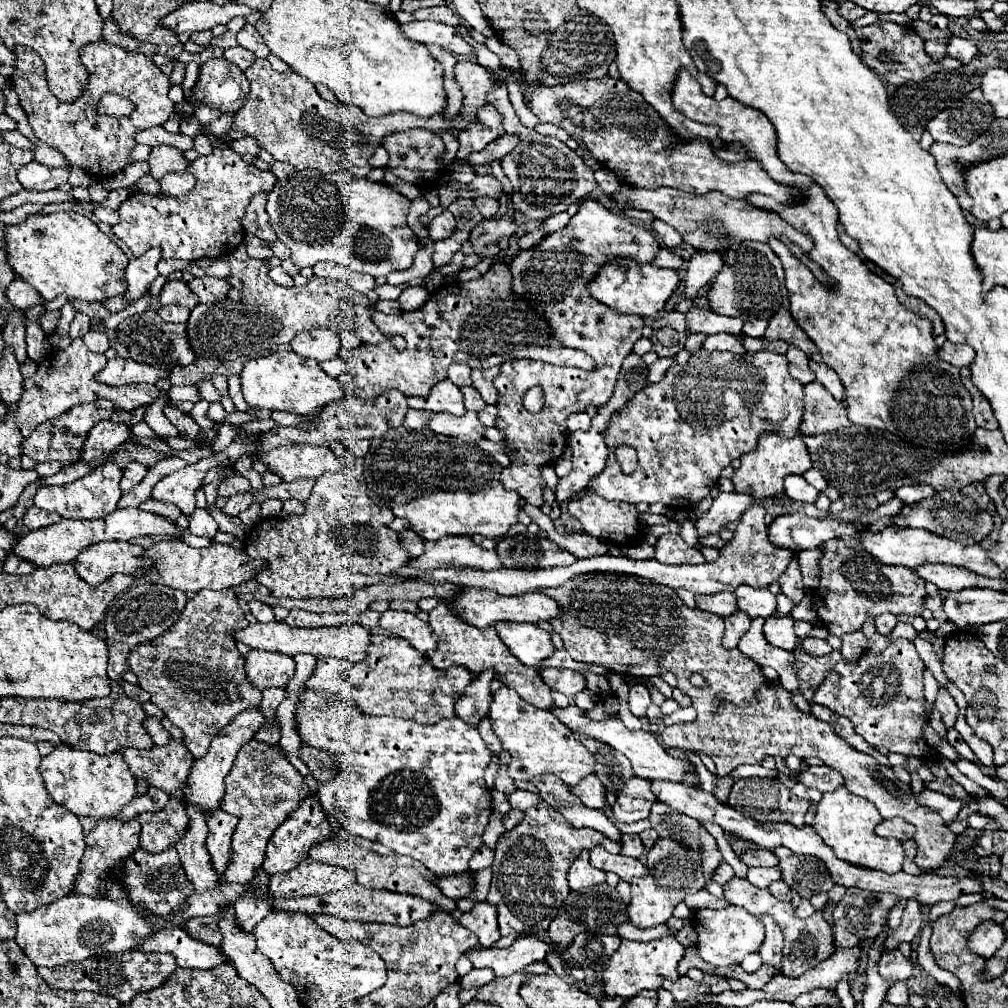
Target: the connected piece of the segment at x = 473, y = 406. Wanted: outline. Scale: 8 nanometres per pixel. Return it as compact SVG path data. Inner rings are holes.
M465 386L465 388L461 388L461 392L463 392L463 396L465 396L465 408L467 408L467 410L479 412L479 410L485 408L485 400L481 400L479 392L477 392L473 386Z

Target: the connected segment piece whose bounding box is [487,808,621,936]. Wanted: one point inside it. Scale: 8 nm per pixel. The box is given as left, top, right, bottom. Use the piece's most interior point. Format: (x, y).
(529, 884)

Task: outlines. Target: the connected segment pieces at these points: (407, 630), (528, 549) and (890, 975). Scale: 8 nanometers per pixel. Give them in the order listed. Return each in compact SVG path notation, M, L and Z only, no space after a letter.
M387 610L387 612L381 614L379 624L391 636L405 638L423 656L431 656L437 648L437 640L439 640L437 634L433 632L433 628L427 622L419 620L415 614Z
M517 534L497 542L497 556L505 568L547 568L569 566L575 556L541 536Z
M889 950L879 960L879 974L889 980L889 984L897 980L907 980L913 976L913 962L905 958L899 950Z

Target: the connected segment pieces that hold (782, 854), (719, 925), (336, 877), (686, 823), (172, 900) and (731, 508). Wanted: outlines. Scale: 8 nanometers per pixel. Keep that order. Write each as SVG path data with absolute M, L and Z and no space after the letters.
M777 848L775 856L779 858L779 866L783 872L783 882L795 888L803 898L811 898L819 892L829 892L833 888L833 880L825 864L821 864L815 856L799 856L789 848Z
M727 906L723 910L697 910L693 918L693 926L697 930L697 950L699 956L713 964L713 966L731 966L731 964L741 964L745 954L757 952L763 938L765 938L765 928L761 920L745 912L745 908L739 906Z
M305 858L297 868L285 874L273 874L269 880L269 892L273 898L299 898L329 894L347 886L351 888L353 884L357 884L357 880L353 880L353 872Z
M663 802L653 804L649 822L661 838L671 838L677 844L681 844L683 848L699 852L705 882L711 882L713 872L723 862L723 858L721 858L715 838L705 830L705 826L701 822L673 810L671 806L667 806Z
M139 848L127 862L125 862L125 878L123 884L127 888L127 894L135 904L147 906L155 916L169 918L173 912L177 912L185 900L189 898L189 882L181 870L181 862L175 848L169 848L157 856L145 852Z
M721 492L709 512L697 520L697 536L717 534L725 524L739 520L751 504L753 496L749 492Z

